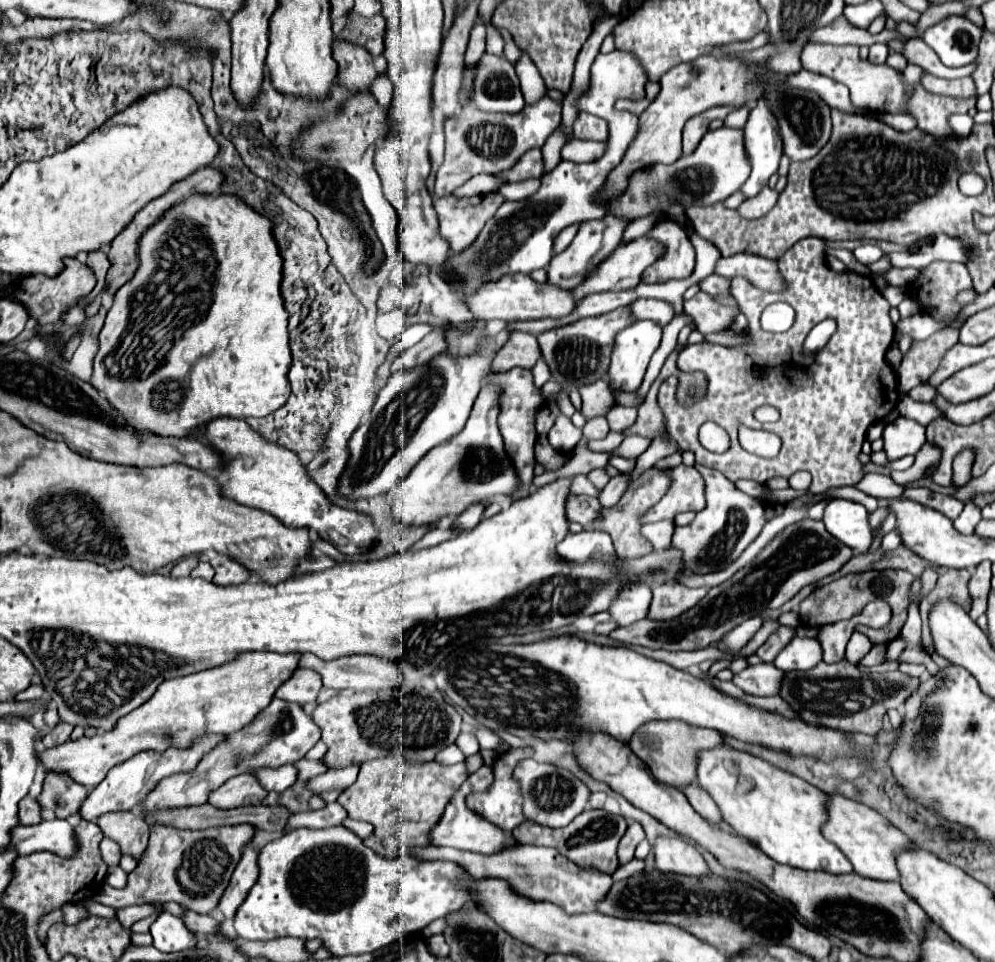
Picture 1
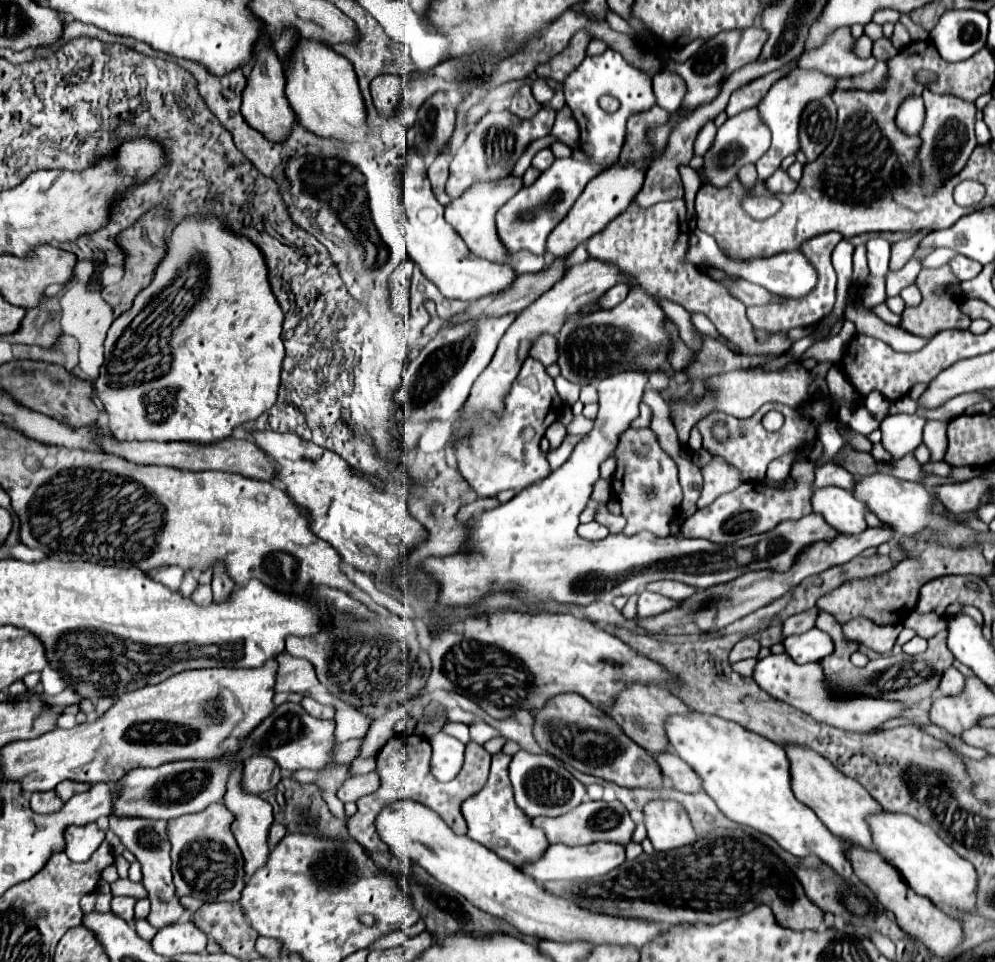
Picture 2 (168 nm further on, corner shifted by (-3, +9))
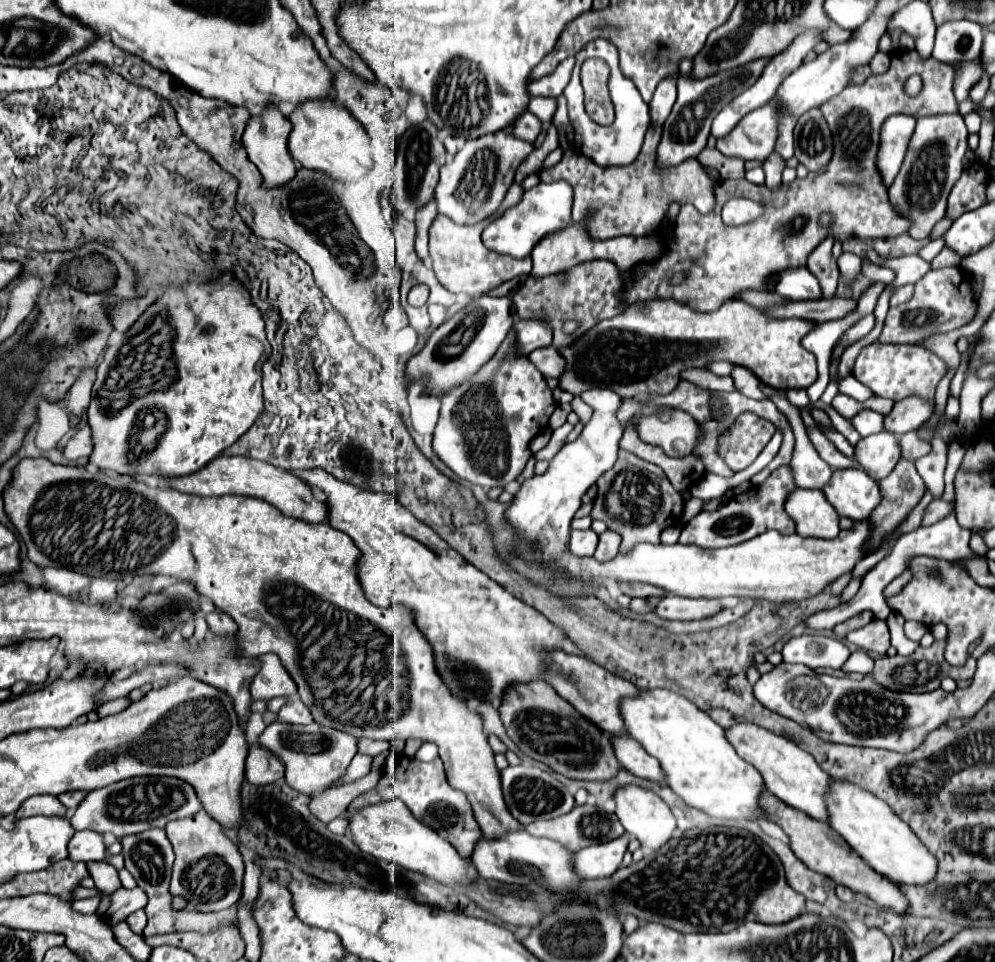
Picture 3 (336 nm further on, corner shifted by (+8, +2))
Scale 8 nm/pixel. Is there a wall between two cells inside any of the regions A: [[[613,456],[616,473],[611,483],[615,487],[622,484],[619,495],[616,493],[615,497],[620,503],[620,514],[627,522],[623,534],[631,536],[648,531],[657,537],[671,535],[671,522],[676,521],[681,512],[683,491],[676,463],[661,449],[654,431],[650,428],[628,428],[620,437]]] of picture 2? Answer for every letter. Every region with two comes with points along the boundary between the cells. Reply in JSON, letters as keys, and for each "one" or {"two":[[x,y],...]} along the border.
{"A":"one"}

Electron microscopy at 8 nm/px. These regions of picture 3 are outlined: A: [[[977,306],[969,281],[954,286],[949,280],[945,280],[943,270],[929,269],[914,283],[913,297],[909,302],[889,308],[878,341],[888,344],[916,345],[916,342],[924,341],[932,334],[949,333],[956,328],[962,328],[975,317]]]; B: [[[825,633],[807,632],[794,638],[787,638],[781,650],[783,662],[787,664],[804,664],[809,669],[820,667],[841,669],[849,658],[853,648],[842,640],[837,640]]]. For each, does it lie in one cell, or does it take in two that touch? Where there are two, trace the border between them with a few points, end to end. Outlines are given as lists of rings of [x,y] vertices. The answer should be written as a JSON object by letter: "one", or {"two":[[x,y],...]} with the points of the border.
{"A":"one","B":"one"}

